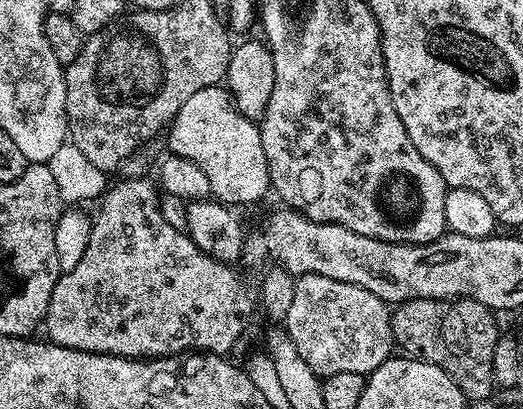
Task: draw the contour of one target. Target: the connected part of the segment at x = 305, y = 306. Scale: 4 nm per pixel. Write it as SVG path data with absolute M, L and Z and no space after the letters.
M301 274L295 279L294 300L290 312L282 320L298 356L310 364L321 379L338 372L372 374L388 358L393 357L392 310L374 292L366 292L358 284L330 280L330 276Z

